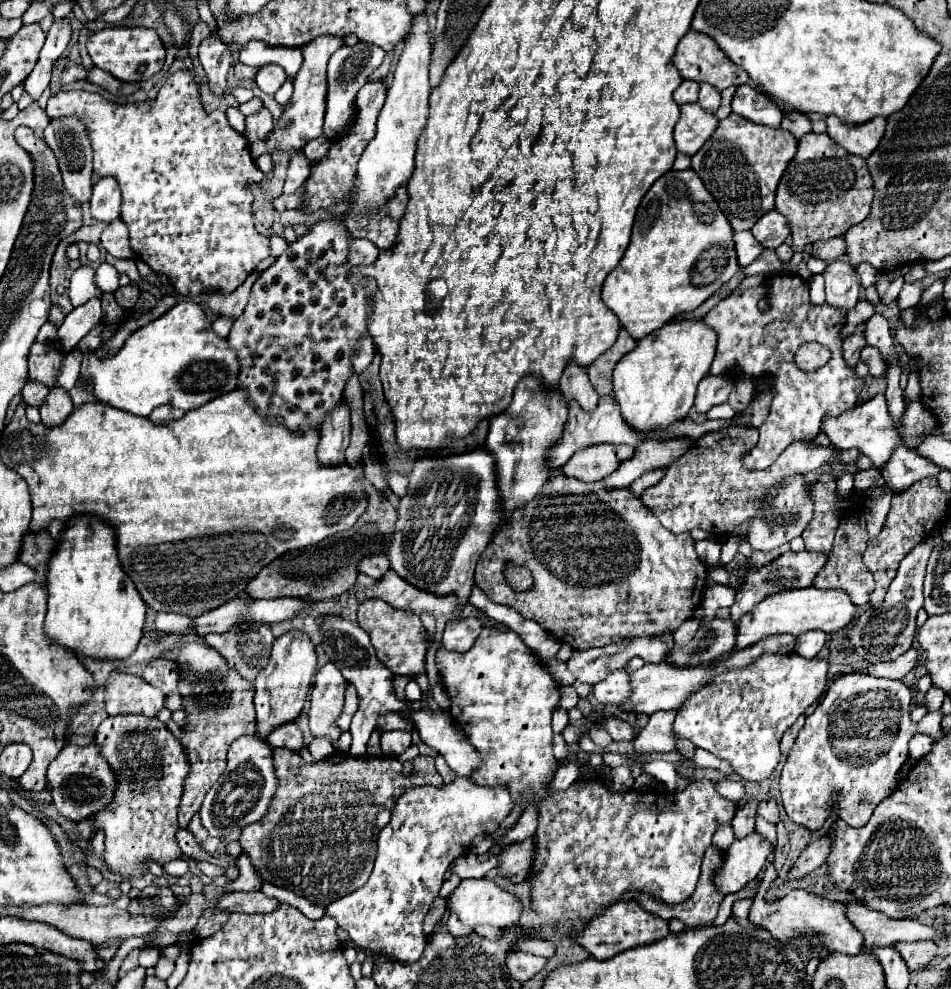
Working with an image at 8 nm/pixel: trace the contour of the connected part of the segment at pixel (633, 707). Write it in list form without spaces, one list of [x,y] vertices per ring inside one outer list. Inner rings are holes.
[[[775,635],[775,637],[763,639],[761,643],[757,643],[753,647],[737,651],[731,657],[727,657],[725,661],[719,661],[717,665],[711,665],[711,667],[701,665],[701,667],[691,667],[691,669],[677,669],[667,663],[659,663],[659,665],[645,665],[643,669],[633,671],[633,669],[629,669],[629,665],[625,665],[623,669],[631,679],[631,697],[625,703],[621,703],[621,709],[627,713],[635,713],[635,715],[653,715],[655,711],[661,711],[661,709],[679,709],[691,697],[691,693],[703,685],[703,681],[707,677],[713,679],[723,671],[741,669],[745,665],[749,665],[753,659],[757,659],[761,653],[793,653],[793,649],[795,649],[793,635]]]

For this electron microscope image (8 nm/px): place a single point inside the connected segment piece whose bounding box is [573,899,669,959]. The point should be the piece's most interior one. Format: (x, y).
(623, 925)

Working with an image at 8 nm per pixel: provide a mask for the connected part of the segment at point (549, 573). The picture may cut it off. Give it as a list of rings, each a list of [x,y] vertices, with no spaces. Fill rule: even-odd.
[[[561,473],[551,475],[549,483],[545,483],[545,487],[541,487],[541,491],[533,497],[533,501],[525,507],[521,507],[521,511],[517,511],[517,515],[513,515],[513,519],[509,519],[509,523],[503,523],[501,529],[495,533],[493,541],[487,545],[485,553],[481,555],[479,563],[477,563],[477,571],[475,571],[475,581],[479,585],[479,589],[493,601],[493,603],[501,603],[507,607],[513,607],[521,617],[525,619],[533,619],[537,621],[547,633],[551,633],[553,637],[557,637],[563,643],[569,643],[575,651],[585,651],[589,647],[605,647],[611,643],[619,643],[623,639],[631,639],[631,637],[645,637],[645,635],[661,635],[665,629],[675,631],[681,623],[685,623],[691,615],[693,609],[699,607],[701,597],[703,597],[703,589],[707,583],[707,567],[705,563],[697,557],[695,553],[695,541],[691,539],[689,533],[685,535],[675,535],[669,529],[661,527],[659,519],[645,507],[641,505],[639,497],[631,493],[629,487],[623,489],[607,489],[603,481],[597,483],[583,483],[579,479],[573,477],[565,477]],[[505,561],[511,561],[515,565],[527,567],[533,573],[535,585],[527,591],[513,591],[503,575],[503,565]]]

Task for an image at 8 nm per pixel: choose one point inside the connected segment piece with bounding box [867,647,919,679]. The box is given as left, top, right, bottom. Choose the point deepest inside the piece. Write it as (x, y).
(898, 669)

